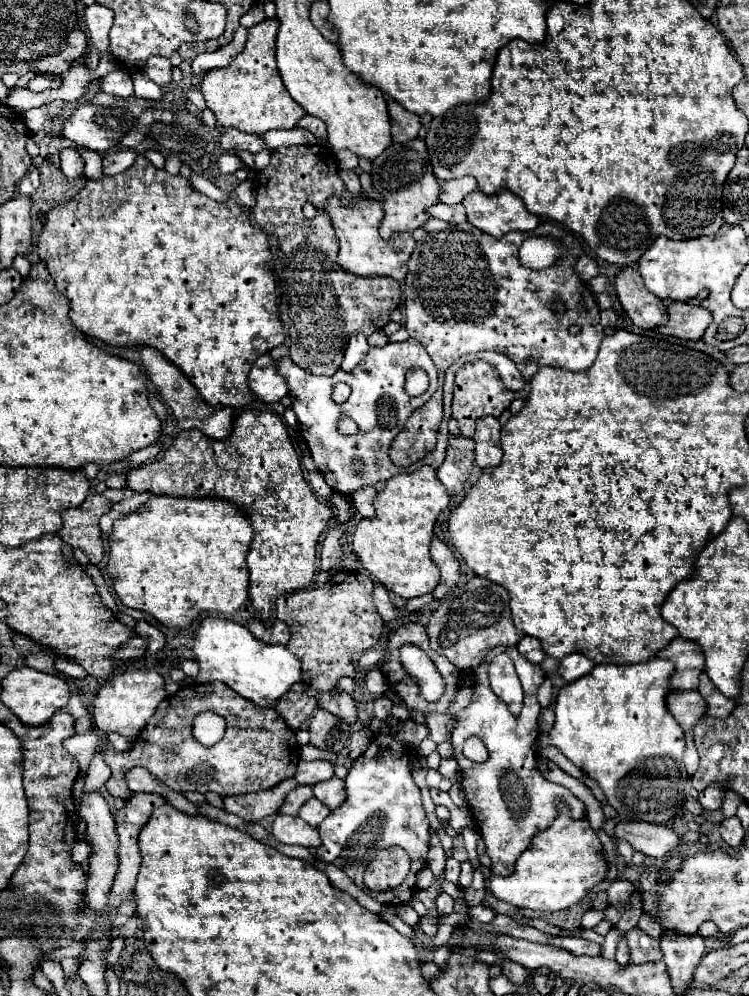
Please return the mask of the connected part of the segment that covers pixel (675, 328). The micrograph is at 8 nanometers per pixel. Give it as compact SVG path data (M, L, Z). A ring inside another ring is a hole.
M673 302L669 304L667 324L659 326L657 332L683 340L699 340L709 324L711 324L711 314L705 308Z

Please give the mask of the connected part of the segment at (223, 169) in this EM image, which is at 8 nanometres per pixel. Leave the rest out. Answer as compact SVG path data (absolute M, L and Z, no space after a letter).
M227 153L223 154L218 160L218 169L222 174L234 174L236 170L243 166L248 172L248 178L252 179L254 177L254 172L244 165L238 156Z

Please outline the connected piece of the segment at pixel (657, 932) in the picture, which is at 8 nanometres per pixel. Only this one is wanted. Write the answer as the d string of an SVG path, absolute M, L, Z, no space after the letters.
M643 914L641 916L641 920L639 920L639 924L637 924L637 928L641 928L645 934L649 934L651 938L659 938L661 936L661 928L659 928L659 924L655 922L655 920L651 920L651 916L647 916L647 914Z

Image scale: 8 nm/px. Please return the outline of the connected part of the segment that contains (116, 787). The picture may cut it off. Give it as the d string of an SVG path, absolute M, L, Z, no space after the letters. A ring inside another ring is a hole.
M221 682L189 684L183 686L177 694L165 698L157 706L153 720L149 720L149 724L141 730L141 736L133 740L131 750L117 752L105 742L107 740L103 740L99 748L107 766L111 768L111 778L105 782L105 788L111 796L123 800L129 800L131 796L125 774L135 766L147 768L175 792L205 794L211 790L225 798L269 790L281 780L291 778L299 762L299 744L295 740L295 732L285 724L285 720L273 708L255 708L253 702L241 698L237 692ZM205 710L223 716L227 722L221 742L209 748L201 746L191 734L193 718Z

